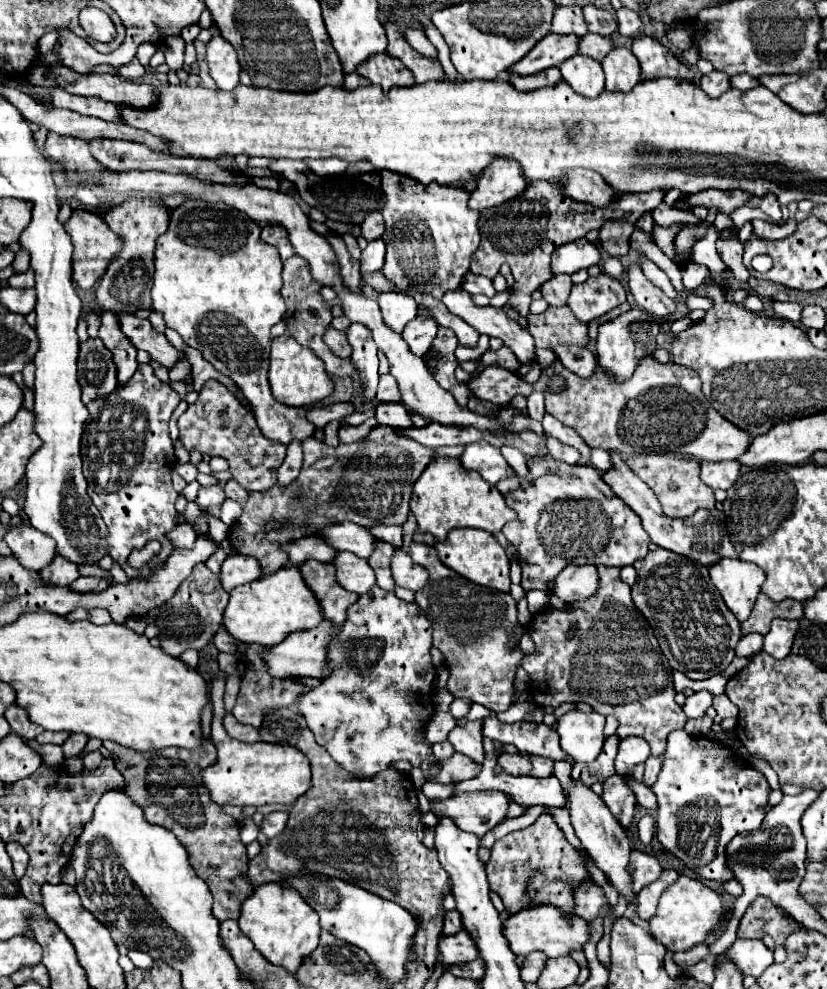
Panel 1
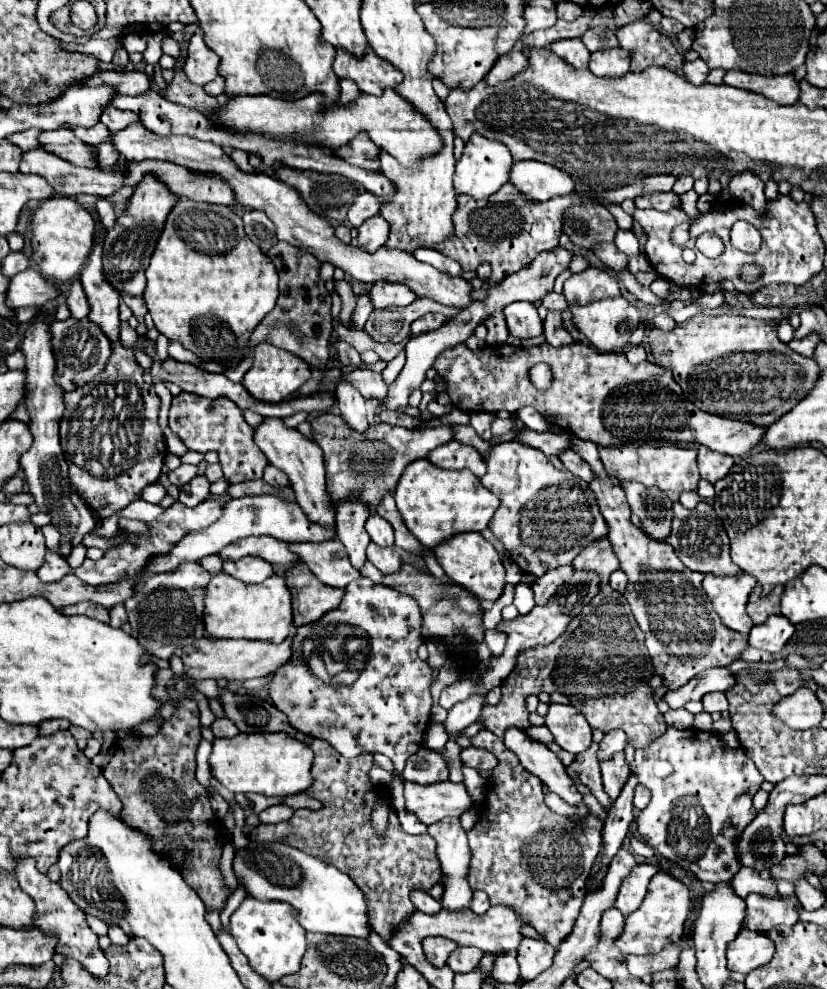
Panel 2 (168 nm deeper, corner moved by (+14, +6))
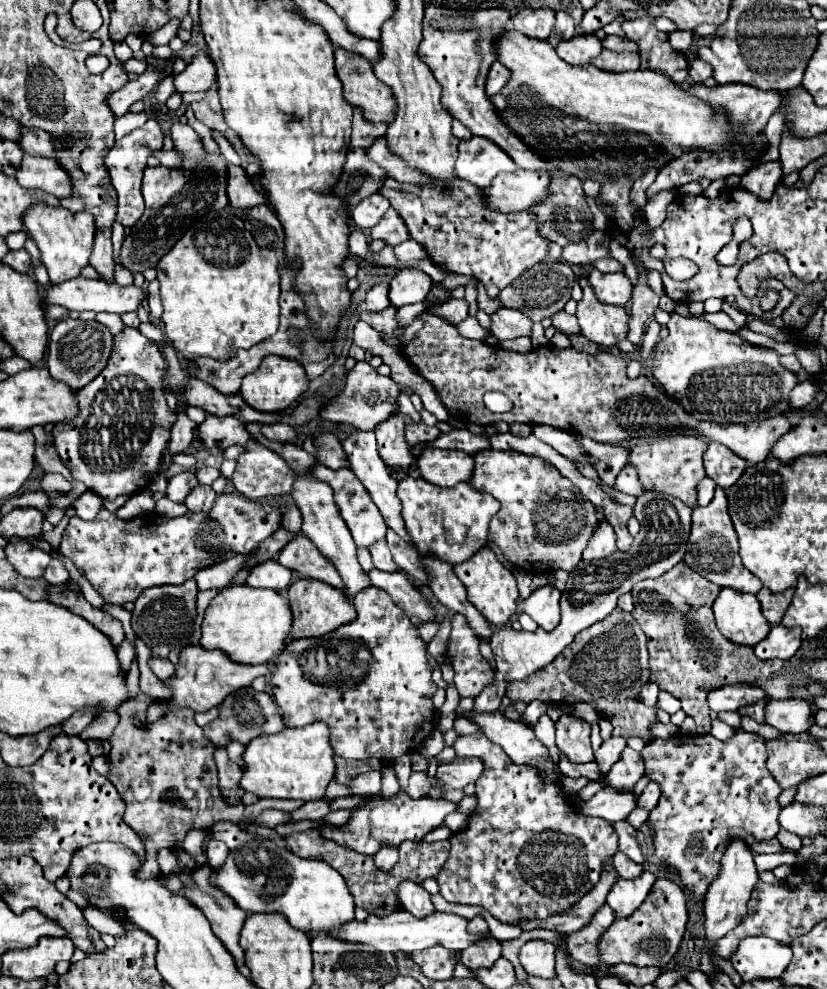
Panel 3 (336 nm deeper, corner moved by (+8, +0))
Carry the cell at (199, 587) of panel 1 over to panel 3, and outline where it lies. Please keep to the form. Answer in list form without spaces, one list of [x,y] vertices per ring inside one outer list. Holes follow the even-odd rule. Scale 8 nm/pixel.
[[[189,579],[183,585],[167,585],[167,587],[151,587],[139,595],[135,601],[131,627],[137,637],[145,641],[145,645],[157,655],[167,657],[171,649],[181,651],[183,641],[191,635],[193,623],[197,617],[197,585],[195,579]]]

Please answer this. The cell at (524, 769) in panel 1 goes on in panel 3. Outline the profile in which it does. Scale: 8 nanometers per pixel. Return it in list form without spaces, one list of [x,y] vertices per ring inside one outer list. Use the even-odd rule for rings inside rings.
[[[453,759],[451,763],[441,763],[435,777],[441,781],[441,791],[463,789],[467,783],[475,783],[483,773],[483,763],[479,759]]]

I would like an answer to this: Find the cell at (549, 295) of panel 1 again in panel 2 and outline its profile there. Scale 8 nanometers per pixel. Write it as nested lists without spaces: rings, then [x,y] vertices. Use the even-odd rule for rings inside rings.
[[[555,291],[547,293],[547,295],[541,299],[541,303],[543,303],[545,309],[561,309],[561,311],[567,309],[567,305],[565,305],[565,297],[559,295],[559,293],[555,293]]]

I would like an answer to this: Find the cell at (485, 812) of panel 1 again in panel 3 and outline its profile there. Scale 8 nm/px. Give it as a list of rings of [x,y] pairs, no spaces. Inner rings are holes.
[[[399,791],[391,799],[375,797],[369,803],[365,803],[363,807],[351,811],[351,817],[345,825],[337,827],[331,823],[321,823],[317,829],[321,831],[321,835],[325,839],[335,841],[343,847],[351,847],[353,851],[357,851],[361,855],[373,857],[383,845],[399,847],[403,841],[421,841],[433,827],[443,823],[445,815],[449,815],[453,811],[457,811],[457,805],[447,799],[431,799],[431,797],[411,799],[409,795]]]

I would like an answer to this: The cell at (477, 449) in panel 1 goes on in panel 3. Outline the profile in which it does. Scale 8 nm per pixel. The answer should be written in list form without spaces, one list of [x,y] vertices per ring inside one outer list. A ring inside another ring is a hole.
[[[425,447],[415,459],[419,475],[439,487],[453,487],[455,483],[471,479],[471,455],[463,451],[445,451]]]

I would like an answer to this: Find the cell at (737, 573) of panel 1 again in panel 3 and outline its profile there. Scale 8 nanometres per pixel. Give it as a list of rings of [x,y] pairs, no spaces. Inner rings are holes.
[[[723,589],[713,605],[719,631],[737,645],[755,647],[771,629],[761,613],[759,601],[751,593]]]

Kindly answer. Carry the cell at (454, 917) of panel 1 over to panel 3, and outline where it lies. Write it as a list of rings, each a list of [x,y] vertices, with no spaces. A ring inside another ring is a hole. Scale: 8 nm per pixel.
[[[405,881],[399,885],[399,901],[401,901],[401,907],[415,917],[425,917],[435,911],[431,903],[431,895],[413,881]]]

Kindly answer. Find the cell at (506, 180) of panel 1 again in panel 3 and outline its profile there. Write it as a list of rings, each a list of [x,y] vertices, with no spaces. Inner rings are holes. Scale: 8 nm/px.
[[[471,137],[459,143],[459,157],[455,163],[459,179],[477,187],[489,187],[501,171],[515,171],[515,161],[491,139]]]

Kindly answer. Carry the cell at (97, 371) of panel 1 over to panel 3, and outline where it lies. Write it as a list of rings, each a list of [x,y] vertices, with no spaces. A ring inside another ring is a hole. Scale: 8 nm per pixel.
[[[63,319],[51,331],[49,343],[49,371],[55,379],[67,383],[69,387],[81,389],[91,383],[107,365],[111,355],[113,335],[107,327],[97,321],[81,321],[81,319]]]

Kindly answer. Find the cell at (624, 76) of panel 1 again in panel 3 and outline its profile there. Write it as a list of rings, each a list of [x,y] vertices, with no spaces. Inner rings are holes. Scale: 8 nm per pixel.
[[[603,49],[593,61],[593,65],[605,69],[605,71],[615,71],[615,73],[623,73],[623,71],[635,71],[639,69],[639,55],[637,53],[615,53],[609,49]]]

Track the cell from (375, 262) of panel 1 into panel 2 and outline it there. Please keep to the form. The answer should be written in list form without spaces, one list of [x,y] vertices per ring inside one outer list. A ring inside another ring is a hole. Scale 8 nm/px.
[[[379,215],[365,221],[357,229],[359,247],[365,249],[367,253],[375,253],[379,247],[383,247],[387,241],[387,235],[389,235],[389,225],[385,225],[385,219],[381,219]]]

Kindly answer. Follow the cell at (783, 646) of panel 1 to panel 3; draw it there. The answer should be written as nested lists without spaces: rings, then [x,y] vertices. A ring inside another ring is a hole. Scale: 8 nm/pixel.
[[[775,625],[771,627],[767,639],[763,639],[757,647],[755,647],[755,655],[763,661],[767,659],[791,659],[797,649],[801,647],[801,631],[799,627],[783,627],[783,625]]]

